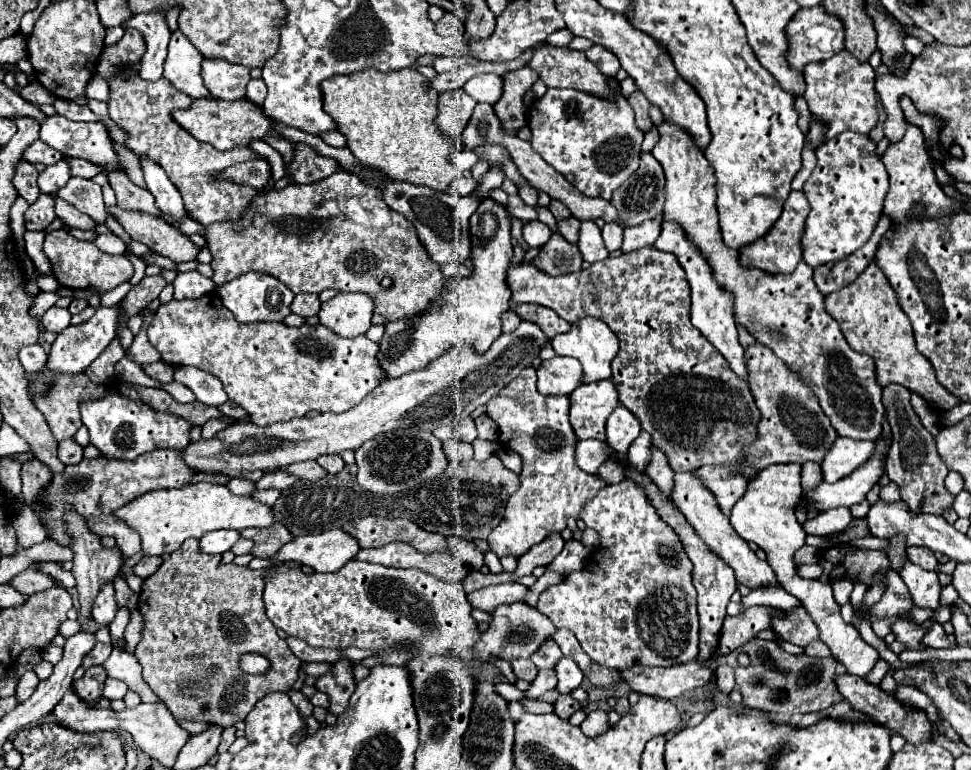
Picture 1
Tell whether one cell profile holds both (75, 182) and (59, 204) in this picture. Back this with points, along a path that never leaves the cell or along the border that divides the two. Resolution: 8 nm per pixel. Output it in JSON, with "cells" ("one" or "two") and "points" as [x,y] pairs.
{"cells":"two","points":[[58,194],[62,199],[76,207],[78,211],[81,211],[81,214],[89,215],[89,218],[92,218],[93,222],[98,224]]}

